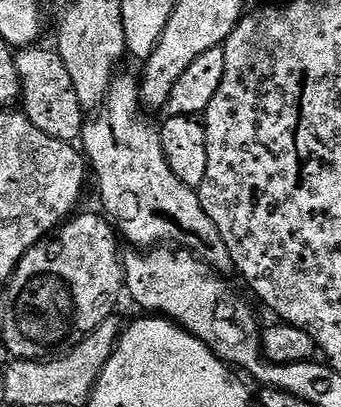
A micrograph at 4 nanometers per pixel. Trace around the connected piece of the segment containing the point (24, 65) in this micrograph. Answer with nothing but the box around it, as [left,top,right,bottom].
[16,47,86,142]

